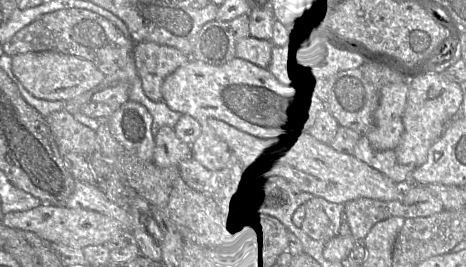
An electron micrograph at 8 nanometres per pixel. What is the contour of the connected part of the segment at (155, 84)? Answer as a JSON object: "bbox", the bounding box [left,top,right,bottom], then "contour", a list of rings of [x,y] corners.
{"bbox":[133,42,190,102],"contour":[[[154,42],[135,43],[133,57],[143,91],[154,102],[163,100],[162,84],[165,78],[190,59],[176,48]]]}

